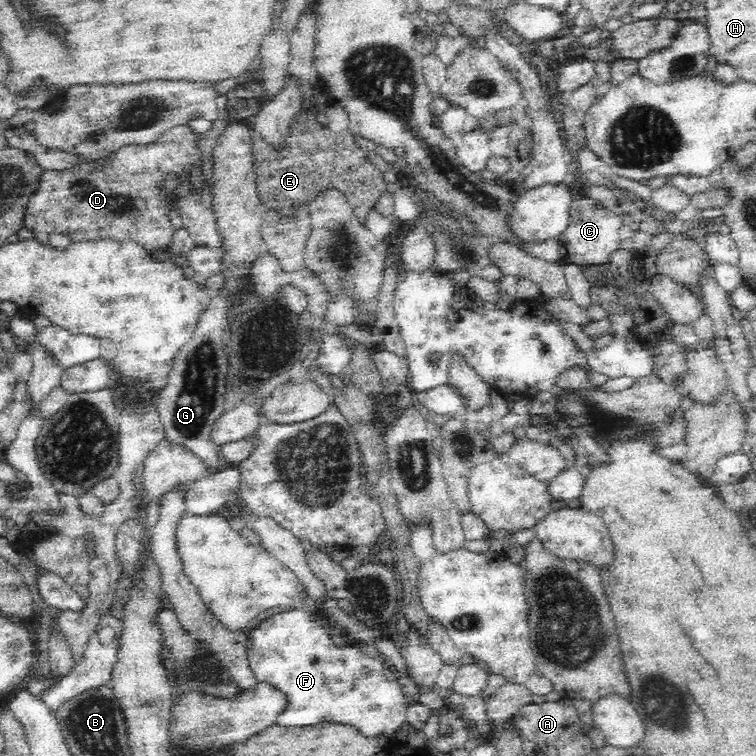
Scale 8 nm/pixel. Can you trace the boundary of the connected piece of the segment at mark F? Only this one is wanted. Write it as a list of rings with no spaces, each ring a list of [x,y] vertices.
[[[310,611],[273,612],[264,616],[247,632],[246,648],[249,667],[257,682],[268,683],[285,694],[285,707],[276,720],[279,725],[300,728],[318,723],[342,724],[357,728],[362,736],[374,739],[378,736],[393,738],[394,732],[407,722],[408,704],[396,671],[379,657],[366,655],[356,645],[336,646],[330,631],[316,622]]]

